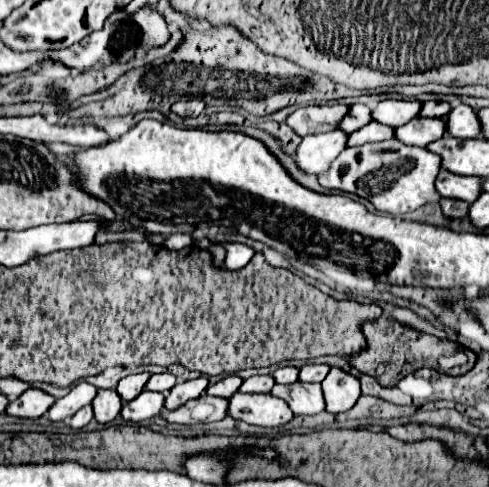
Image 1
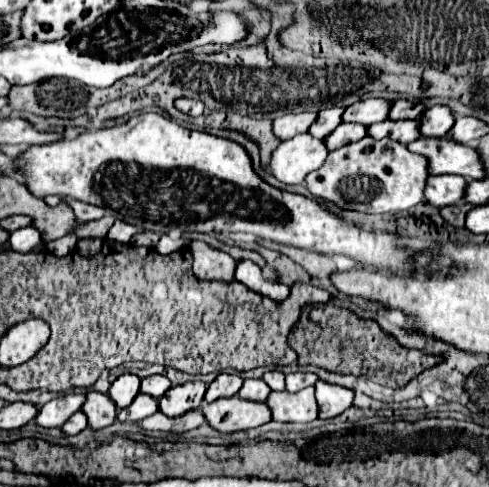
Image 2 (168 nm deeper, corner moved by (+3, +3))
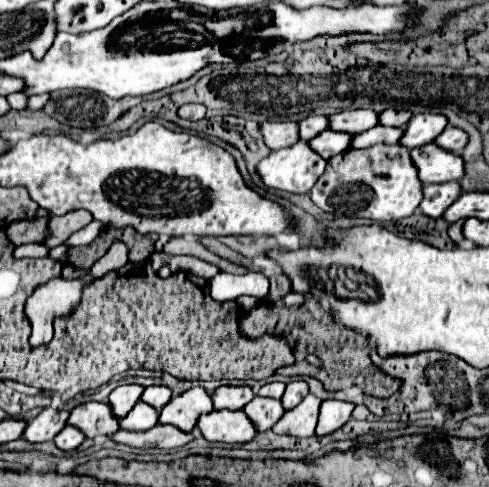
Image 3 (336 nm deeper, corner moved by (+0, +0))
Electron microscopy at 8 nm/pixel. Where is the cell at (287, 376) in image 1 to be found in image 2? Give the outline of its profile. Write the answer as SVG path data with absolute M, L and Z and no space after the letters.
M268 371L268 373L264 373L262 379L268 383L268 387L272 391L282 391L284 389L284 373L280 373L280 371Z

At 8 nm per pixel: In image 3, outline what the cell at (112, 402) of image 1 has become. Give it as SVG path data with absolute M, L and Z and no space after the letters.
M83 402L75 406L67 424L77 426L87 438L95 438L101 434L111 436L115 430L119 430L119 420L113 416L107 402Z

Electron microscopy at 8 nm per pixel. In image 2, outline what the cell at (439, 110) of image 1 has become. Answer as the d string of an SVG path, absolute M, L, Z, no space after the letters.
M396 101L388 113L388 119L392 121L400 121L400 119L418 119L424 111L422 103L414 103L414 101Z

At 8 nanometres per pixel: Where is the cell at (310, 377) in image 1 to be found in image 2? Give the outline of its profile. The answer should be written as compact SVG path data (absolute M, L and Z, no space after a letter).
M302 371L290 373L290 375L286 375L286 391L296 393L308 385L314 385L316 381L318 381L318 377L314 373L302 373Z

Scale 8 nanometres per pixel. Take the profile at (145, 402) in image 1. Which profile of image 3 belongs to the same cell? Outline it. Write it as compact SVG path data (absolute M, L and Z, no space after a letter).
M137 402L135 408L123 420L119 420L119 424L125 430L149 430L157 424L157 420L159 420L159 412L153 406L145 402Z

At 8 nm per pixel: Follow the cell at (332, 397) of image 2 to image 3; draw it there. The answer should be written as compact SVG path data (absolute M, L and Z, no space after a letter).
M323 400L319 410L319 424L317 424L317 436L325 436L341 428L353 412L355 404L343 402L343 400Z

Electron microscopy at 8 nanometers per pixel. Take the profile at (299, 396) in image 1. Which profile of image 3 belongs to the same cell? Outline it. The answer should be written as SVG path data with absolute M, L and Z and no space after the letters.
M307 394L295 408L285 410L279 422L271 428L275 434L289 434L289 436L315 436L315 424L319 414L321 400L313 394Z

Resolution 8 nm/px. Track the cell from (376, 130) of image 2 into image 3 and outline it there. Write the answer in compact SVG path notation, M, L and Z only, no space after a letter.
M375 126L367 132L361 132L353 138L353 148L367 148L373 144L397 144L403 136L403 128L389 128L389 126Z

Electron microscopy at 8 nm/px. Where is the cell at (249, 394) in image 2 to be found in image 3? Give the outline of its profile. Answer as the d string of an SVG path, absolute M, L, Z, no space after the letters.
M255 396L249 404L245 404L243 410L251 418L251 422L257 426L259 432L269 430L275 424L275 420L279 420L279 416L285 412L281 400L263 398L263 396Z

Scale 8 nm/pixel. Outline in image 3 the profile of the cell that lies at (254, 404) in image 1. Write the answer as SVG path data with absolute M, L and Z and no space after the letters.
M213 410L199 416L197 428L209 442L227 444L243 444L257 434L255 424L243 410Z

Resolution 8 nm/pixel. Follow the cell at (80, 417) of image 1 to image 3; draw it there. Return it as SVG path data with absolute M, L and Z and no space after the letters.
M65 426L57 436L55 436L55 444L61 448L61 450L75 450L81 442L85 440L83 432L75 426Z

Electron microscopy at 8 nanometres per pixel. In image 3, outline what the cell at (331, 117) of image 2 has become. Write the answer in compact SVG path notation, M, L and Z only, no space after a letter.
M307 116L305 120L299 122L299 136L301 140L309 142L313 136L329 128L329 118L327 116Z

